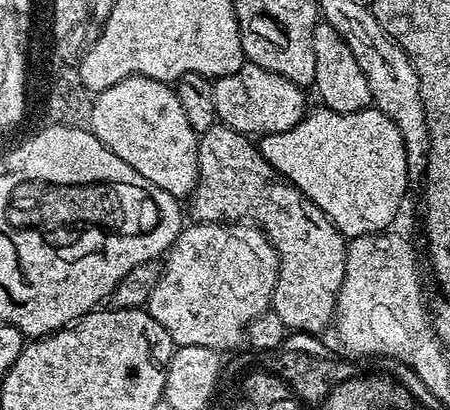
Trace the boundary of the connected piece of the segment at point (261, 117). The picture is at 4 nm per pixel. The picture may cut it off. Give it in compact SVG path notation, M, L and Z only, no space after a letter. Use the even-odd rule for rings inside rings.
M245 64L229 76L214 79L214 84L213 101L217 103L217 119L239 134L262 136L285 132L297 125L308 109L307 102L303 99L304 87L260 66Z

